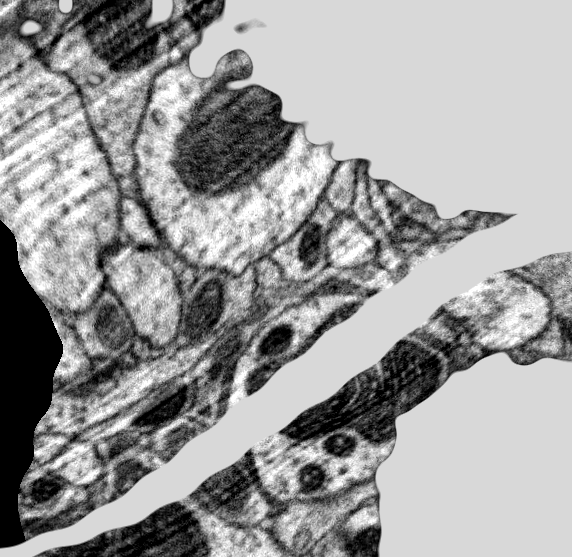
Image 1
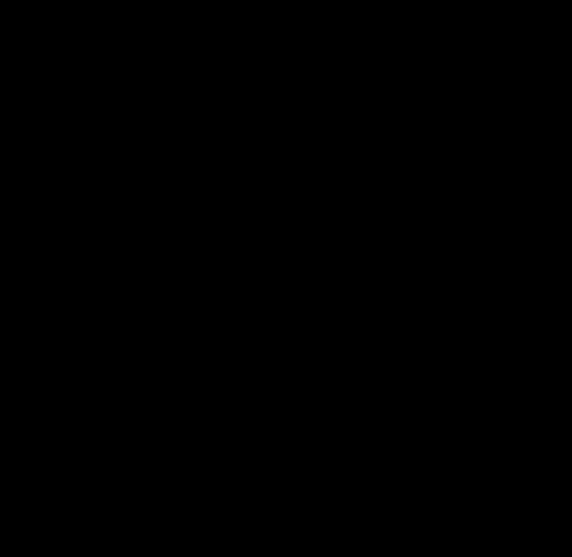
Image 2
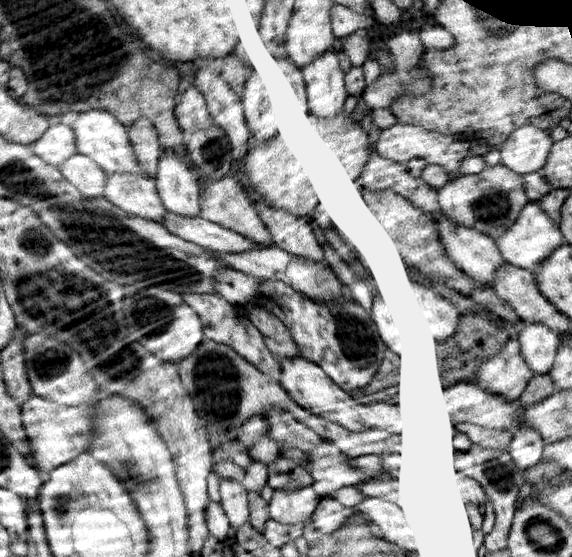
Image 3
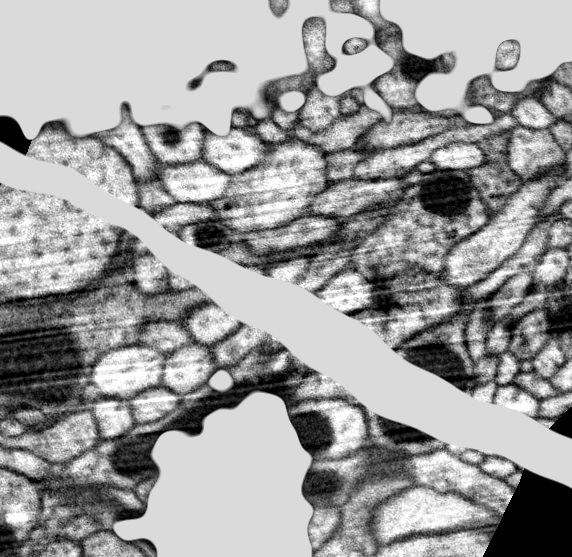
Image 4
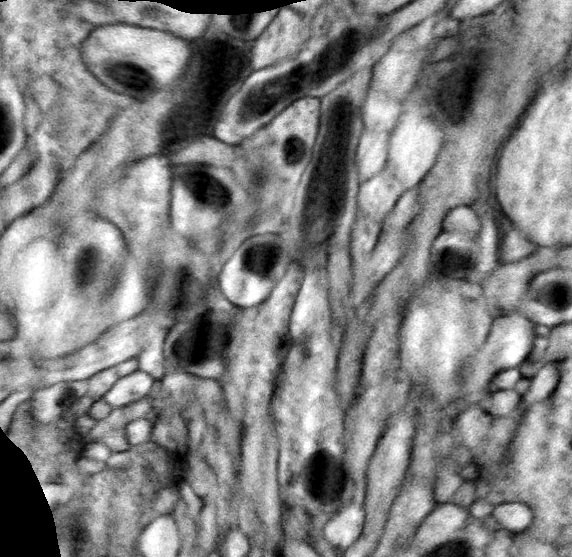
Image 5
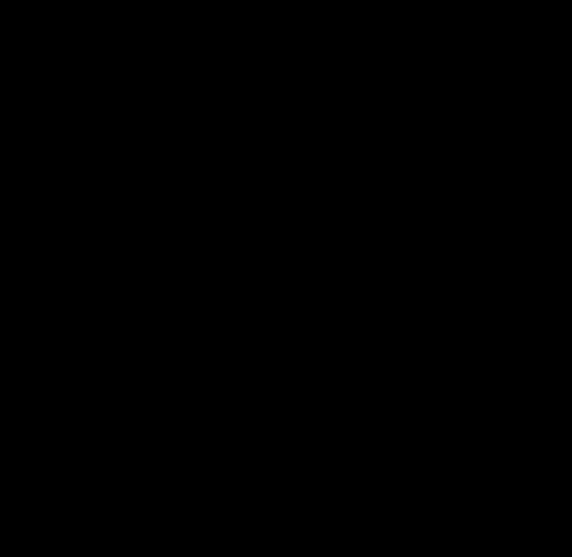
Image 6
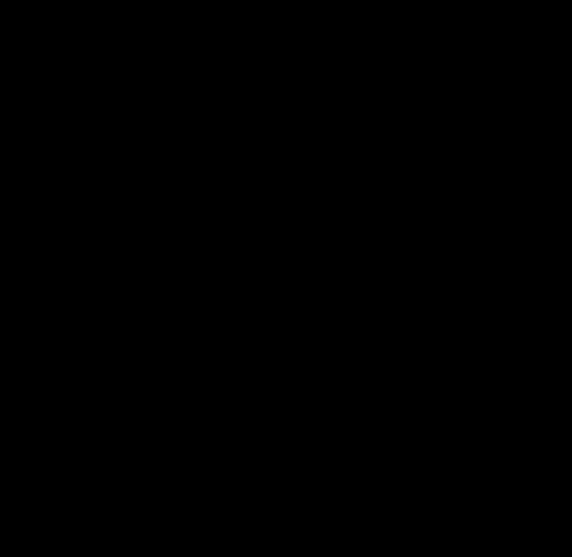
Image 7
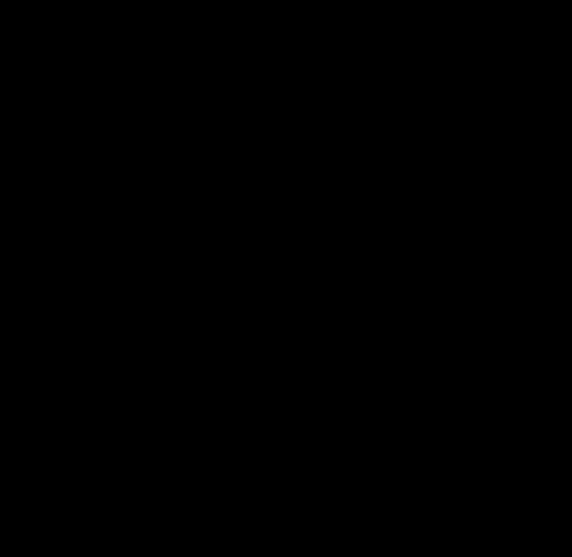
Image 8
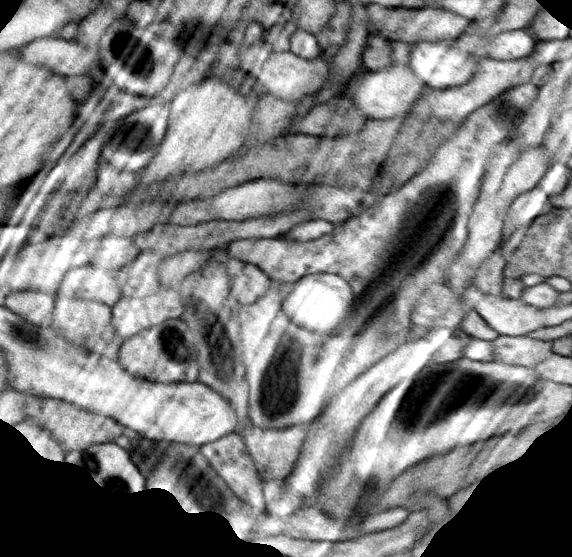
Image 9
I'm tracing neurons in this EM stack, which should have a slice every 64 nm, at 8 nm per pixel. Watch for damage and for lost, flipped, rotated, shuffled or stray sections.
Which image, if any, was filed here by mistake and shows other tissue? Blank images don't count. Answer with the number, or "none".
1

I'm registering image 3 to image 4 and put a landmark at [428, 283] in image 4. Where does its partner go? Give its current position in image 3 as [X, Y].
[278, 351]

